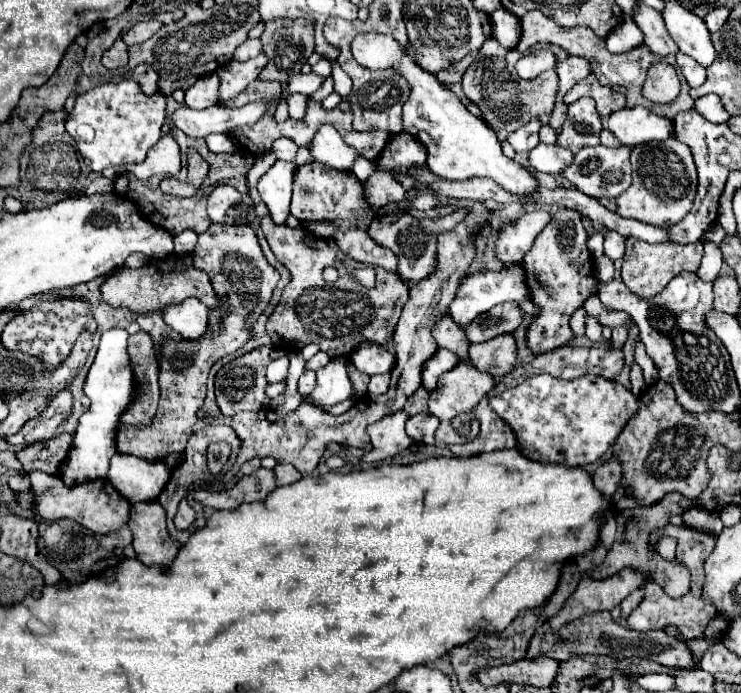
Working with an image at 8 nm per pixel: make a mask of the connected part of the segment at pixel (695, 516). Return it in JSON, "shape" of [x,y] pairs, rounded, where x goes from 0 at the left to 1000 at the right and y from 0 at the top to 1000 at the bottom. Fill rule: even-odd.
{"shape":[[[930,733],[927,739],[922,739],[922,750],[927,759],[938,762],[938,765],[949,765],[957,771],[970,773],[976,765],[976,753],[970,747],[970,742],[954,739],[951,733]]]}

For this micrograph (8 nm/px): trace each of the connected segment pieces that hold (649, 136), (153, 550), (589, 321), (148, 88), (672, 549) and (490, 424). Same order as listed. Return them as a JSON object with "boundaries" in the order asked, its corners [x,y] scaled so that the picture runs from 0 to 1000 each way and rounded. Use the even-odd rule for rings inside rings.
{"boundaries":[[[[868,153],[841,156],[822,167],[822,188],[843,211],[862,211],[879,202],[900,202],[908,196],[908,176],[881,165]]],[[[185,724],[177,730],[179,791],[198,817],[228,817],[242,797],[242,782],[231,779],[223,756],[223,736],[215,724]]],[[[789,453],[789,485],[792,488],[798,488],[800,494],[808,494],[811,491],[811,468],[808,468],[808,462],[803,459],[803,456],[798,456],[798,453]]],[[[188,92],[175,107],[179,115],[188,118],[190,130],[196,136],[209,136],[212,133],[212,104],[201,92]]],[[[895,773],[887,784],[887,797],[899,808],[907,808],[911,804],[914,781],[903,773]]],[[[660,571],[652,574],[652,580],[646,580],[646,586],[644,586],[644,603],[649,609],[649,620],[646,620],[646,629],[633,638],[633,646],[628,646],[628,655],[641,658],[646,652],[698,646],[695,644],[695,626],[692,626],[692,620],[660,586]]]]}

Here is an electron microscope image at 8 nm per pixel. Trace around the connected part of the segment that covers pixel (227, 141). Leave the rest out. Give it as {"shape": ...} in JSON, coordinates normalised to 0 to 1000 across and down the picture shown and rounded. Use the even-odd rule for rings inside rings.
{"shape":[[[282,193],[277,205],[285,219],[317,219],[320,216],[317,205],[306,193]]]}

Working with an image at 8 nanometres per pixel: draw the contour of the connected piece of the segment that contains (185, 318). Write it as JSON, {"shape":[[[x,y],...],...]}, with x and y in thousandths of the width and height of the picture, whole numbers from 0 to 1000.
{"shape":[[[252,430],[244,439],[228,442],[220,447],[220,462],[247,488],[271,488],[279,479],[282,468],[282,444],[266,430]]]}

